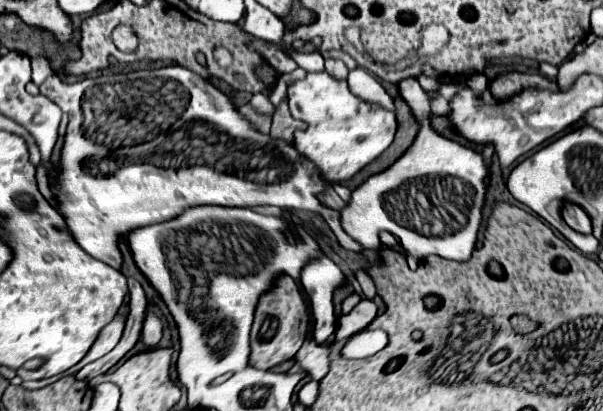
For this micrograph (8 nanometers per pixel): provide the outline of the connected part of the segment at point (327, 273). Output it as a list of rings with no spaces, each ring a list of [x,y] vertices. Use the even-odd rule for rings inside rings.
[[[324,256],[320,260],[312,260],[302,268],[300,282],[302,282],[304,294],[310,300],[310,310],[314,318],[312,338],[318,344],[324,344],[336,330],[332,296],[348,280],[342,274],[342,270],[330,258]]]

